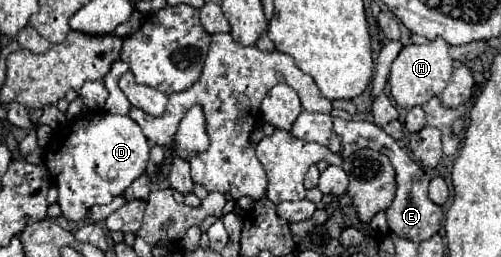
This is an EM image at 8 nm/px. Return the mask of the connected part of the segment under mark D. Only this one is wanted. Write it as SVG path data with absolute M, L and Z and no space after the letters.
M105 111L99 113L91 113L85 115L83 119L77 119L77 125L67 125L63 129L59 129L53 135L51 145L45 151L45 167L51 173L57 189L59 189L59 207L61 213L67 221L81 221L85 219L85 215L93 205L103 205L103 203L111 203L113 197L121 195L139 175L145 173L147 163L149 163L149 141L143 135L141 127L127 115L111 115Z

